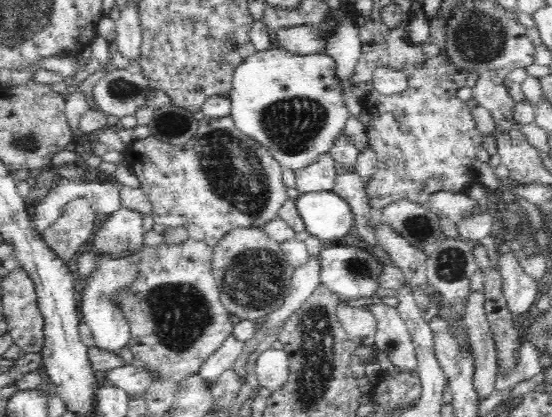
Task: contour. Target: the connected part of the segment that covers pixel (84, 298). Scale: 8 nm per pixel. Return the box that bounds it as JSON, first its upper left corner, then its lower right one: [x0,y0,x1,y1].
[81,254,141,355]

